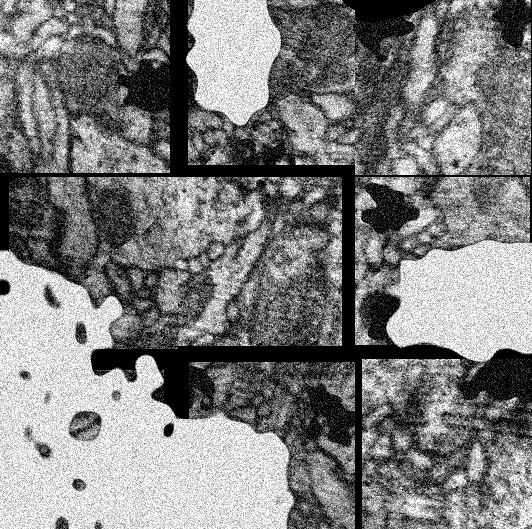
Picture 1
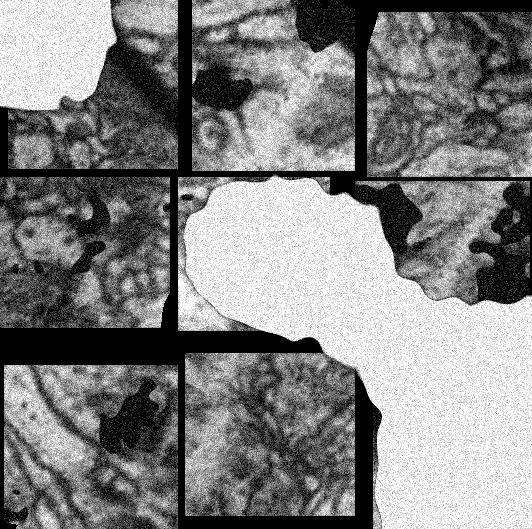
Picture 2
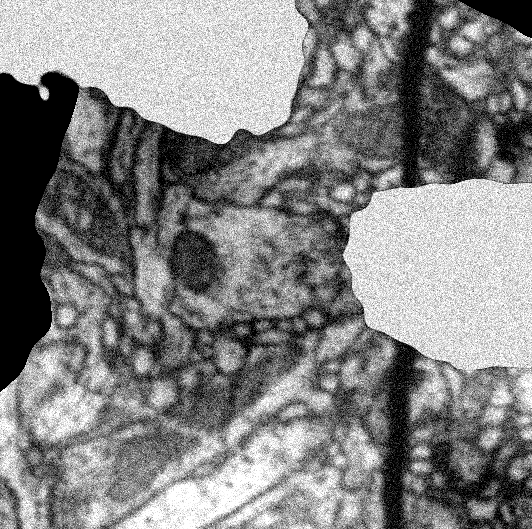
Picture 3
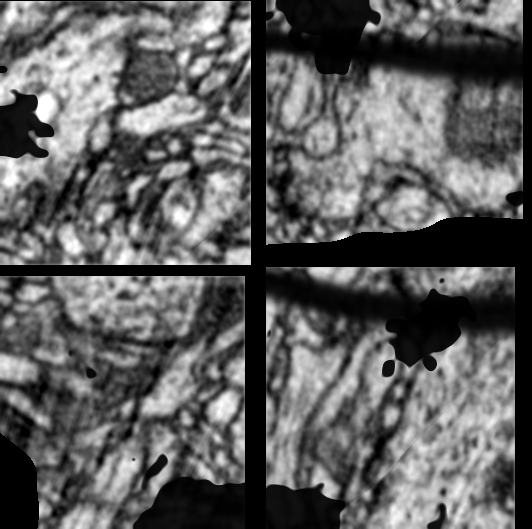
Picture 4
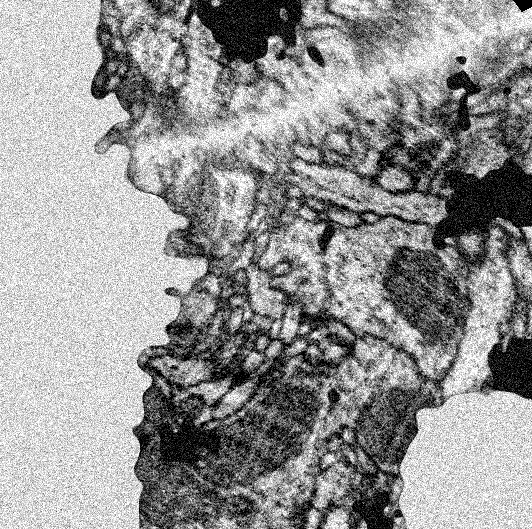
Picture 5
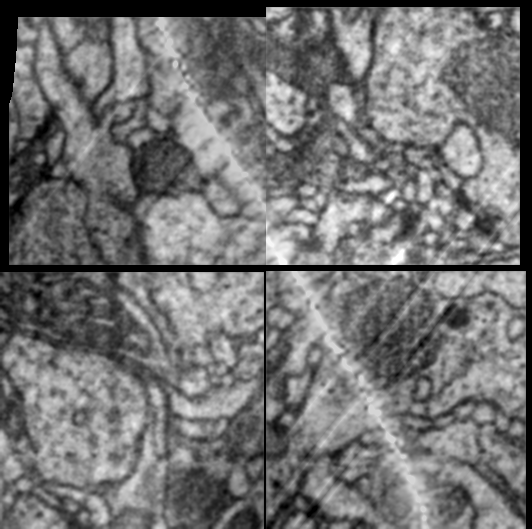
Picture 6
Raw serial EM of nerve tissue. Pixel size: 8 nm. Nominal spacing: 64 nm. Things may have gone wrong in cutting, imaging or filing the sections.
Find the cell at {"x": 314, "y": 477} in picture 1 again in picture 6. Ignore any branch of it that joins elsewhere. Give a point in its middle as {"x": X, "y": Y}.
{"x": 495, "y": 517}

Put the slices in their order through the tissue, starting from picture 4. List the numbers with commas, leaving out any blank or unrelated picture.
4, 6, 1, 3, 2, 5

